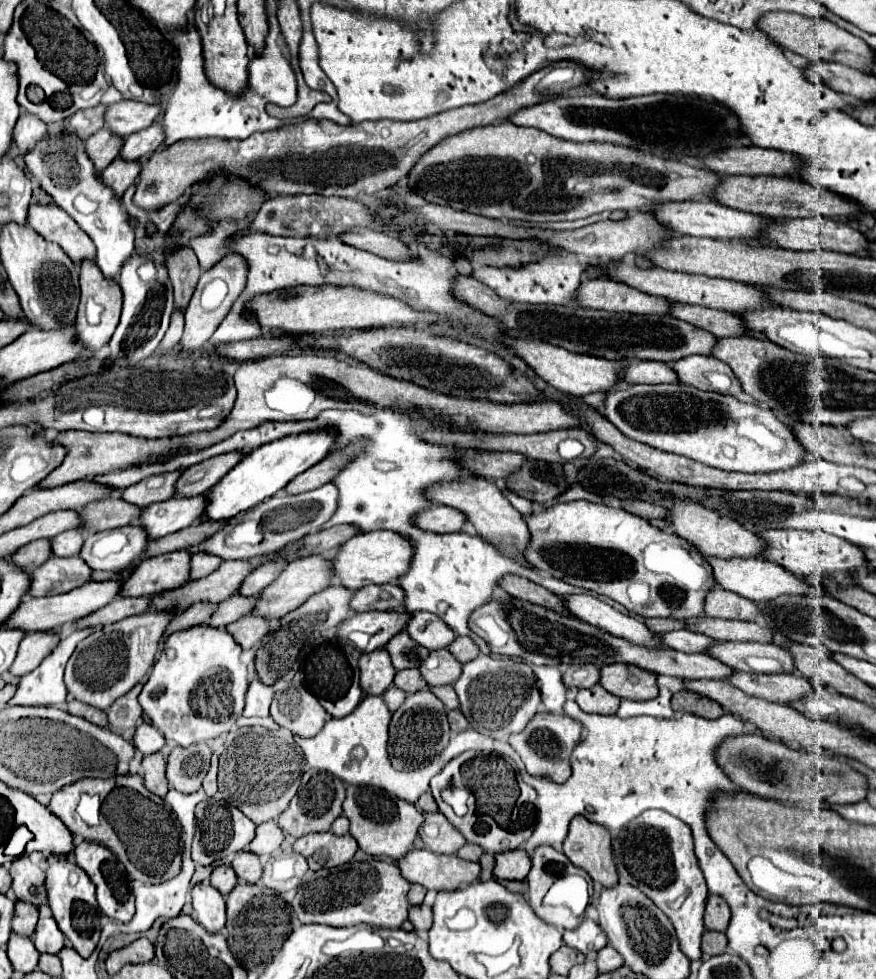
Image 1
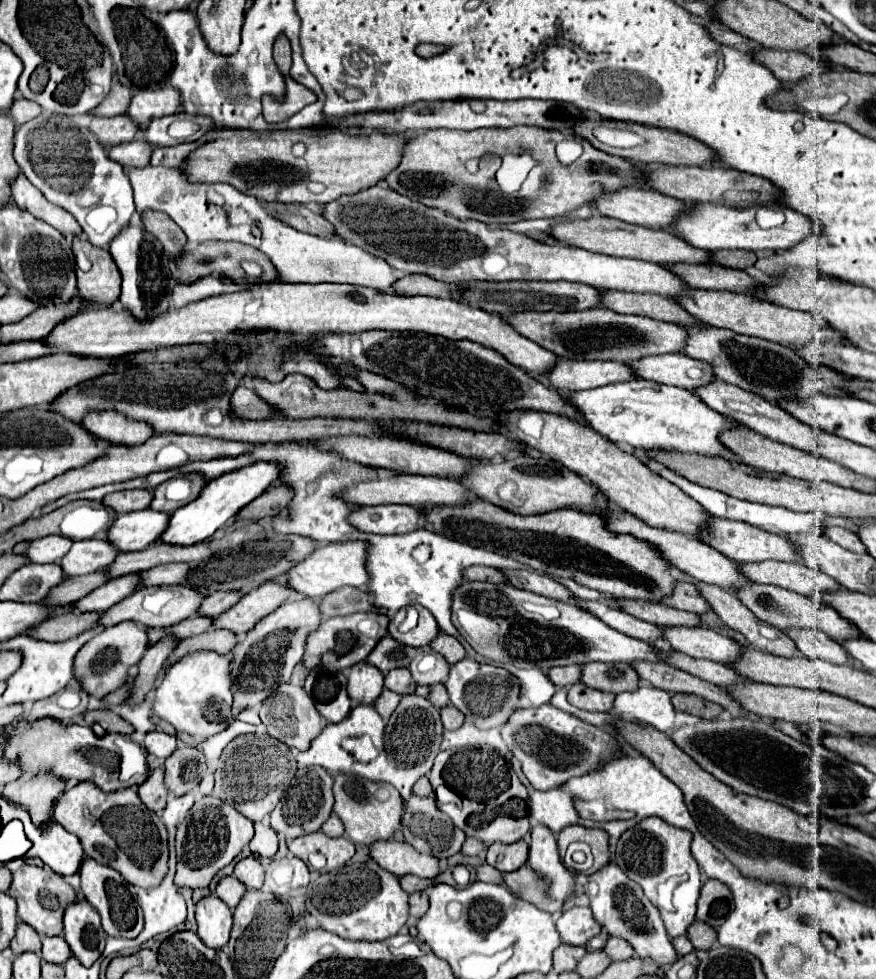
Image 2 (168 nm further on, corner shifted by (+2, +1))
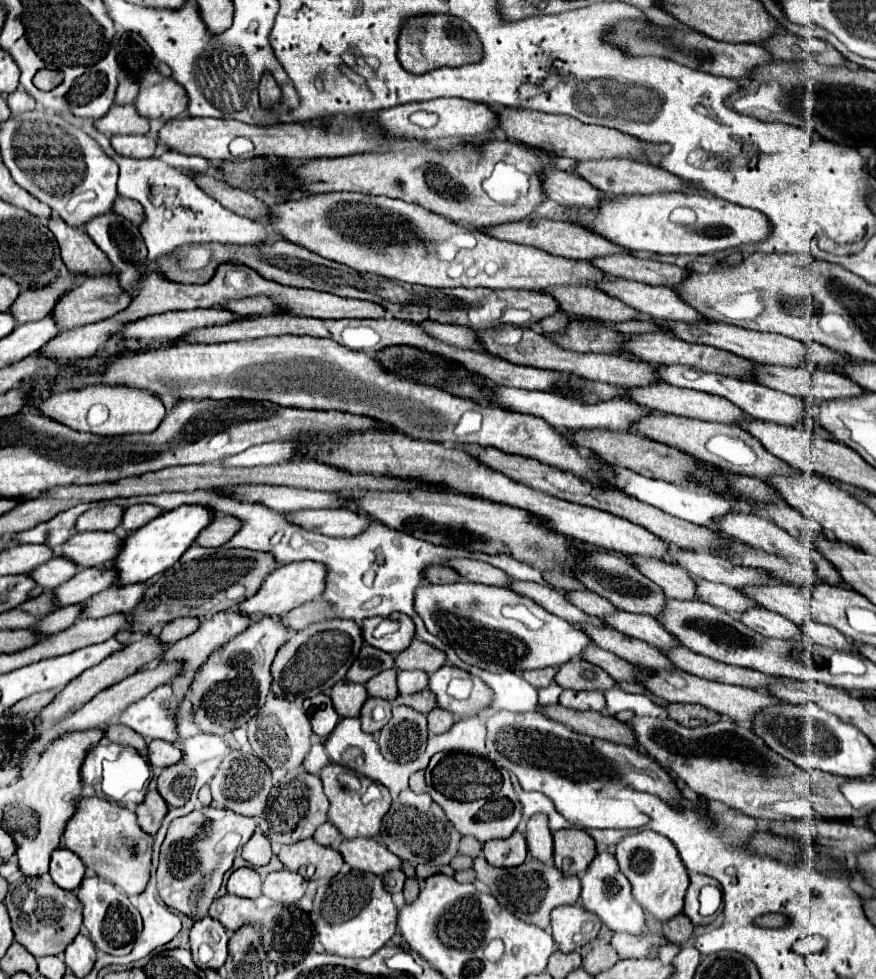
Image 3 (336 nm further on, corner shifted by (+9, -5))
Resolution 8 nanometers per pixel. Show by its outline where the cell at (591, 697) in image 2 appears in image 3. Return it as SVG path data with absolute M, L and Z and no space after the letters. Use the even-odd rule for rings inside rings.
M563 690L559 696L559 704L575 710L605 710L605 696L599 690L593 692L577 692L577 690Z

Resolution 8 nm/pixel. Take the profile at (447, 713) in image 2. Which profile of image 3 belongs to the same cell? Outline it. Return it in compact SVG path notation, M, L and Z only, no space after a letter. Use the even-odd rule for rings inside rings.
M435 708L427 714L427 722L429 722L429 732L433 734L443 734L445 730L449 730L453 726L453 714L443 710L443 708Z

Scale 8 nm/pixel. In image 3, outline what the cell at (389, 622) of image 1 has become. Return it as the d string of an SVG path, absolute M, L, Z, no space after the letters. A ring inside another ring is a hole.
M325 620L315 622L313 626L295 632L277 652L273 660L273 674L271 674L271 692L275 696L299 696L311 698L317 692L329 694L333 684L345 678L345 672L353 664L363 644L359 624L349 620Z

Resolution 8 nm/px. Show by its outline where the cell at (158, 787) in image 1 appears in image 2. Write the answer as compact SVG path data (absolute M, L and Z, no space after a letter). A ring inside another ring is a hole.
M154 768L146 782L138 786L138 796L140 800L152 808L154 812L160 812L164 806L166 806L166 796L168 796L168 790L164 786L164 770L162 768Z

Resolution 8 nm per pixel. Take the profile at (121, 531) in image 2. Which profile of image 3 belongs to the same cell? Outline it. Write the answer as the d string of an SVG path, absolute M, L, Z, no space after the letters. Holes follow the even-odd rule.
M79 532L61 546L59 556L83 568L103 566L117 554L117 542L121 542L121 538L115 532Z

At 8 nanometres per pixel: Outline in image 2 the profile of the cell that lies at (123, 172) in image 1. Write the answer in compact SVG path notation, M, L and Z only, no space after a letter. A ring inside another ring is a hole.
M138 134L134 140L110 148L108 156L110 156L110 160L118 162L122 168L130 170L130 168L144 168L144 166L148 166L150 152L152 152L152 148L148 148L148 144L144 144L140 140L140 134Z

